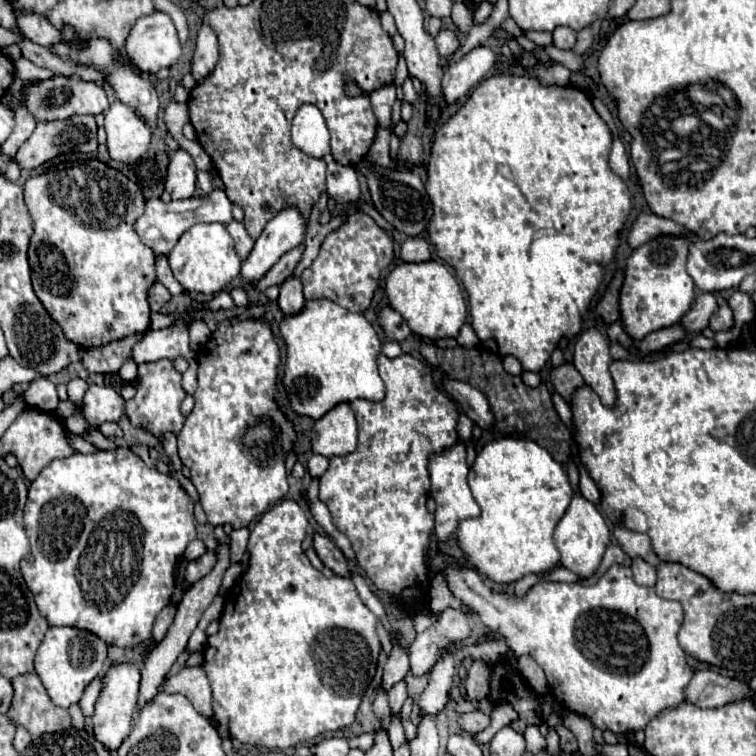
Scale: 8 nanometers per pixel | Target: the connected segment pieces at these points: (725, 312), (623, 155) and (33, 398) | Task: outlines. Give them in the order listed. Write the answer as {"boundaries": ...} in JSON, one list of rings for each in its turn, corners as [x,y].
{"boundaries":[[[[723,303],[723,305],[719,307],[719,311],[717,311],[717,315],[713,315],[709,327],[711,327],[713,333],[717,333],[717,331],[727,331],[727,329],[733,327],[733,311],[729,309],[729,305]]],[[[619,139],[613,141],[613,149],[611,149],[611,155],[609,155],[609,167],[621,177],[621,179],[627,179],[629,177],[629,155],[623,147],[623,143]]],[[[31,381],[25,391],[25,401],[43,411],[55,411],[59,405],[57,389],[51,381]]]]}

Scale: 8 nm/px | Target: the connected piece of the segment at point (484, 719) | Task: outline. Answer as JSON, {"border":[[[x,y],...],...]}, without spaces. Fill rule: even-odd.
{"border":[[[473,711],[473,713],[465,713],[459,723],[461,723],[461,727],[463,727],[465,731],[469,731],[469,733],[479,733],[479,731],[483,731],[483,729],[489,725],[489,721],[491,721],[491,717],[485,715],[483,711]]]}

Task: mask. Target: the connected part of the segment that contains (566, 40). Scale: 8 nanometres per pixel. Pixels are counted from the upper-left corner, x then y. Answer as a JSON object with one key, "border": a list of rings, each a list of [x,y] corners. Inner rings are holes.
{"border":[[[555,27],[553,45],[557,49],[571,49],[575,45],[575,31],[571,27]]]}

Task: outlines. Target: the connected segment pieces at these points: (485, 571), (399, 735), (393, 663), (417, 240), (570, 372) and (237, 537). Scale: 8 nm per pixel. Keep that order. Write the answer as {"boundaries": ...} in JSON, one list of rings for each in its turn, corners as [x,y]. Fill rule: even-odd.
{"boundaries":[[[[501,437],[485,443],[469,469],[469,487],[481,507],[481,515],[459,521],[455,535],[465,557],[481,575],[495,583],[515,583],[523,575],[545,573],[559,565],[559,551],[553,545],[553,529],[567,511],[573,489],[563,467],[543,447],[531,439],[519,437]]],[[[397,717],[391,719],[389,729],[387,729],[387,735],[389,735],[389,741],[391,741],[391,747],[393,747],[393,749],[397,749],[399,745],[407,743],[407,741],[405,741],[405,735],[403,735],[403,725],[401,725],[401,721],[399,721]]],[[[393,641],[393,651],[383,669],[383,687],[389,689],[397,679],[403,679],[409,673],[409,657],[407,653]]],[[[409,237],[401,245],[401,259],[409,263],[421,263],[431,259],[431,249],[429,243],[423,237]]],[[[563,363],[551,369],[551,383],[565,401],[571,401],[571,393],[583,385],[583,377],[573,363]]],[[[241,527],[241,529],[231,531],[229,539],[231,539],[231,563],[237,563],[243,559],[247,539],[249,539],[249,527]]]]}

